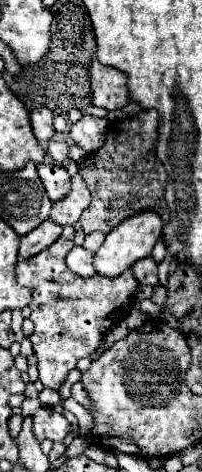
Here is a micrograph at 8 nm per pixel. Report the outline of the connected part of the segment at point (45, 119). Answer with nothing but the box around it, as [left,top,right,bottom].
[29,108,55,142]

